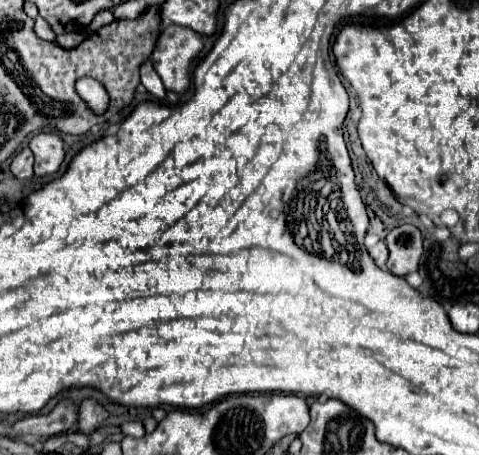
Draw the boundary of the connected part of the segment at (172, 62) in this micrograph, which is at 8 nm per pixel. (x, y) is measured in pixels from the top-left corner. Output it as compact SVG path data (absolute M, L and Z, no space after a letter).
M166 27L154 47L152 65L170 91L186 91L190 85L190 63L200 53L202 39L190 27Z

